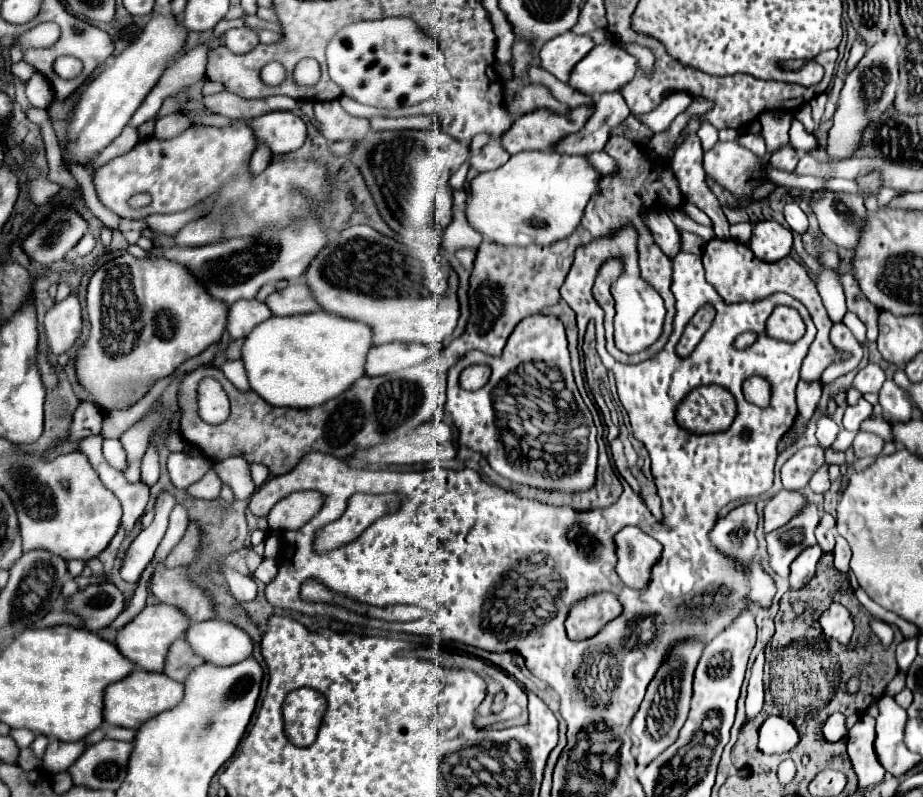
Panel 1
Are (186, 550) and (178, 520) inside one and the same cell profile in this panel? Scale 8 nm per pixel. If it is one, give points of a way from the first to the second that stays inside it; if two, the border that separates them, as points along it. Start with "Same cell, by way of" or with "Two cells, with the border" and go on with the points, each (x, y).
Two cells, with the border (164, 565), (170, 552), (186, 534), (189, 523)

